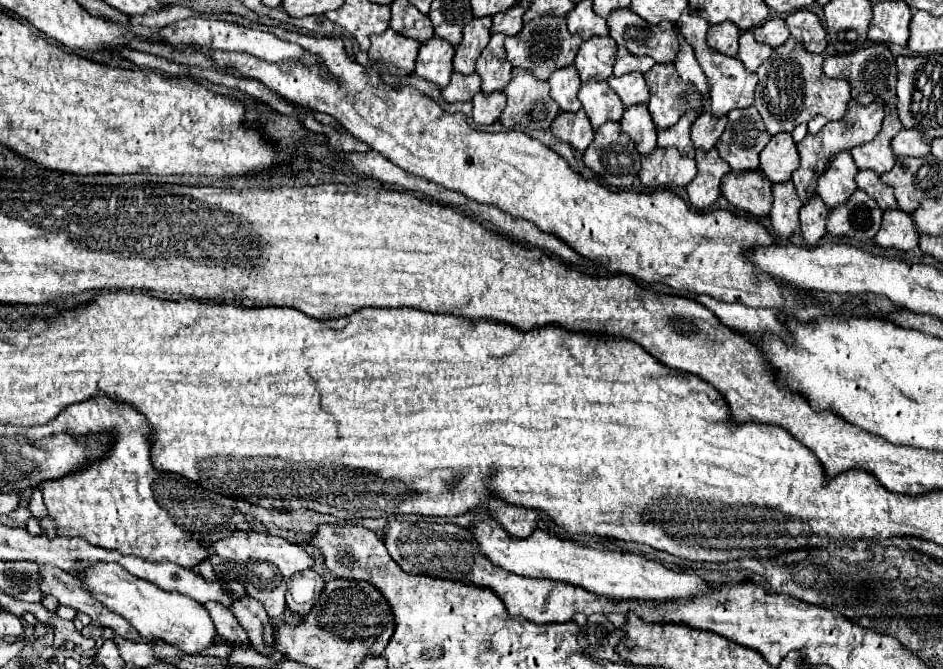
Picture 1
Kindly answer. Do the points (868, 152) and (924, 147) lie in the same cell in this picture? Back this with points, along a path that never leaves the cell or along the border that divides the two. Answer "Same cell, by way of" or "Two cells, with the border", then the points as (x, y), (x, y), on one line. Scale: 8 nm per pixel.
Two cells, with the border (896, 158), (890, 144), (893, 137), (904, 128)

